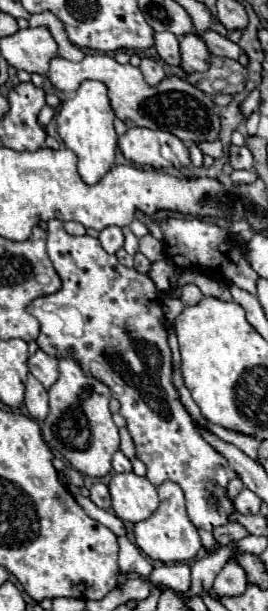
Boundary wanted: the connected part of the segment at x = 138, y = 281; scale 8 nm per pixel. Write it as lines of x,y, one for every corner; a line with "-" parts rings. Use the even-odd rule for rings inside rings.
58,219
48,221
48,255
62,279
62,289
38,297
26,307
40,323
36,343
50,357
72,357
84,373
110,387
112,397
122,405
120,415
128,423
136,457
146,465
146,479
152,485
158,487
166,479
178,483
186,495
188,517
196,527
212,531
214,527
226,525
232,513
226,485
238,475
202,437
180,403
170,379
172,351
156,285
152,285
146,273
120,265
116,255
106,253
96,237
68,235
-
70,307
82,315
78,331
66,327
64,319
56,319
58,309

